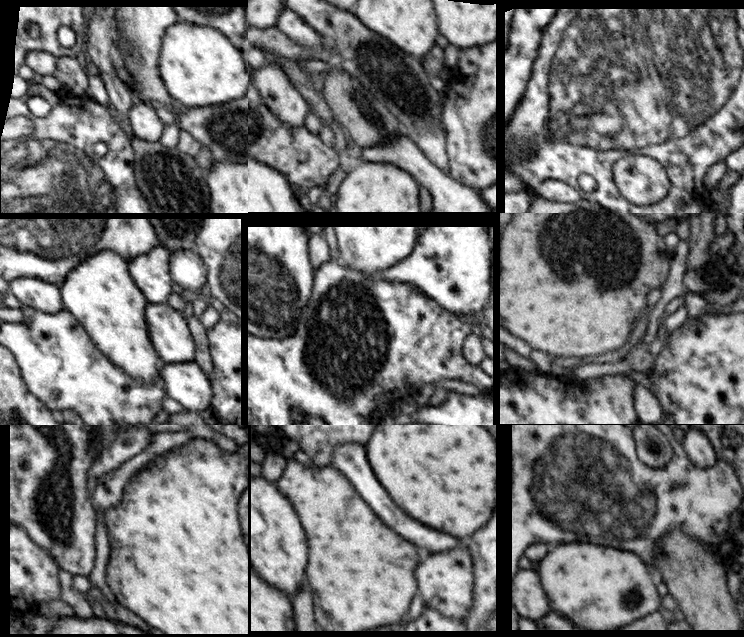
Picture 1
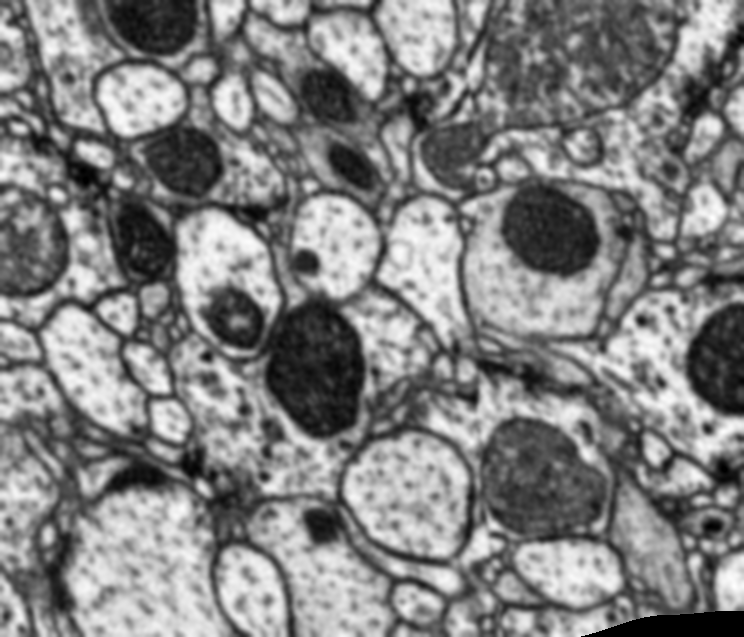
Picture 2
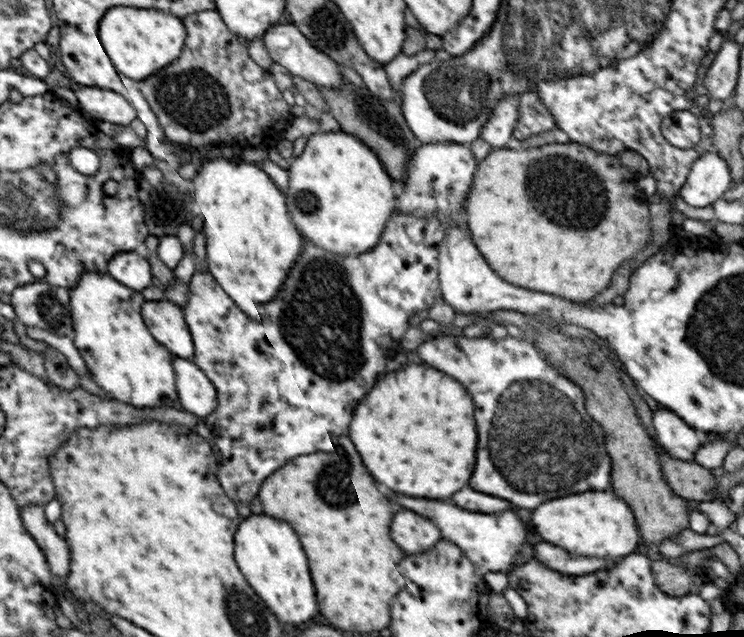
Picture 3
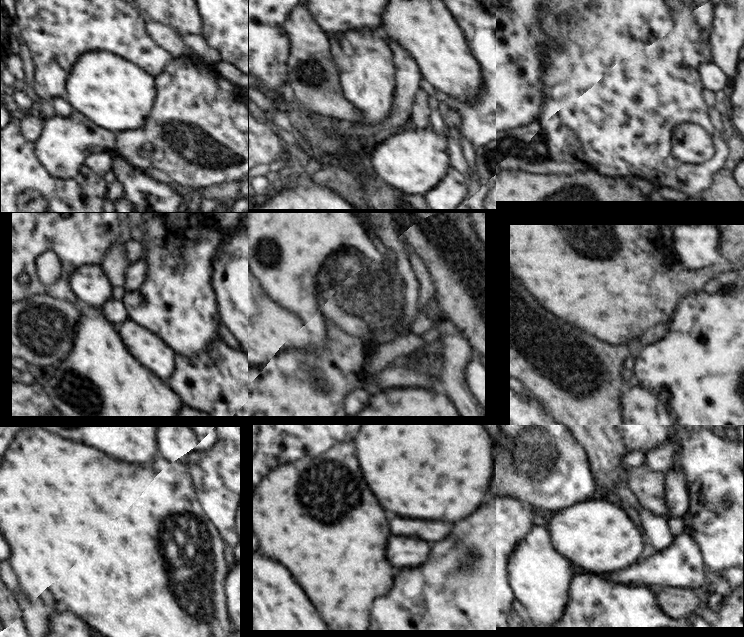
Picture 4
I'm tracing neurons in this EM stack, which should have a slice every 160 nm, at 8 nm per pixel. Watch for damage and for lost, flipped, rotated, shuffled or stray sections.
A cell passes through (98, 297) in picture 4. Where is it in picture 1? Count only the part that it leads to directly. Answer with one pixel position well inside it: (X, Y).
(150, 271)

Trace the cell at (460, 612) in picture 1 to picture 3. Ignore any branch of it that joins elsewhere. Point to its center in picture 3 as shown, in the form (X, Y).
(415, 534)

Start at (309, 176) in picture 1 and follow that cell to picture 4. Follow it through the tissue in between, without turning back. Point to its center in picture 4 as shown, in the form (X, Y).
(200, 132)

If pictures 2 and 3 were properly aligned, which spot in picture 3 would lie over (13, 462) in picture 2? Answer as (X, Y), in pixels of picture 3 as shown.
(32, 419)

